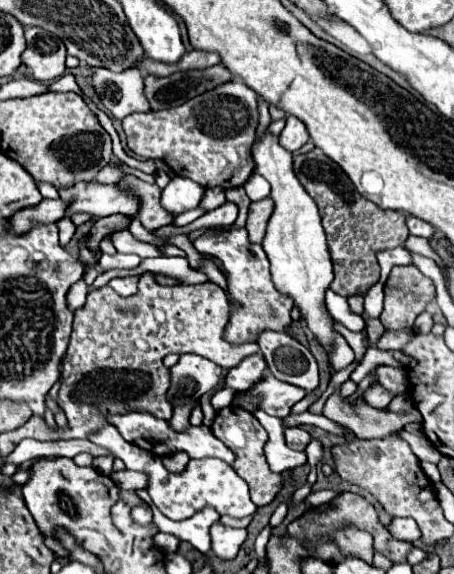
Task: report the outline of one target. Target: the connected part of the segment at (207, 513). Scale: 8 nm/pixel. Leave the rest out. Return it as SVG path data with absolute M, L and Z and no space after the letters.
M214 508L200 510L192 518L186 518L180 522L174 522L166 518L164 514L160 514L160 510L154 510L154 524L160 528L160 532L168 532L168 534L178 536L180 540L190 542L204 556L210 556L212 552L210 526L218 520L220 520L220 514Z

